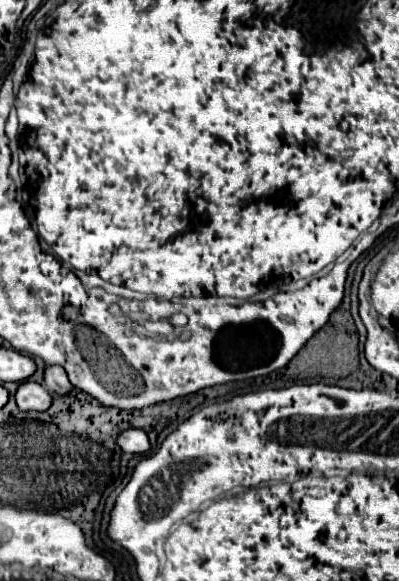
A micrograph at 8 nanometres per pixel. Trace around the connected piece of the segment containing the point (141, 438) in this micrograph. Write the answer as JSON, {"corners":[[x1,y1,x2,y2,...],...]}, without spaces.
{"corners":[[136,428,122,432,118,436,118,444,124,452,130,452,130,454,144,454,152,446,150,440,148,440,148,434,144,430,136,430]]}

